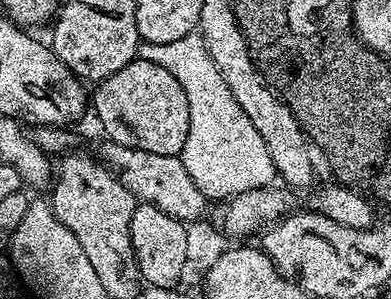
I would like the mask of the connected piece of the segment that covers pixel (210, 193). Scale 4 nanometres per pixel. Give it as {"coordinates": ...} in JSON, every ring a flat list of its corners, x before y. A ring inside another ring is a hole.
{"coordinates":[[199,33,179,37,179,41,164,45,145,43,139,55,155,65,163,65,163,69,183,85,183,93,187,93,189,132,180,159,191,180,209,201,224,201,232,195,267,187,274,182,277,169,263,137,231,95]]}

